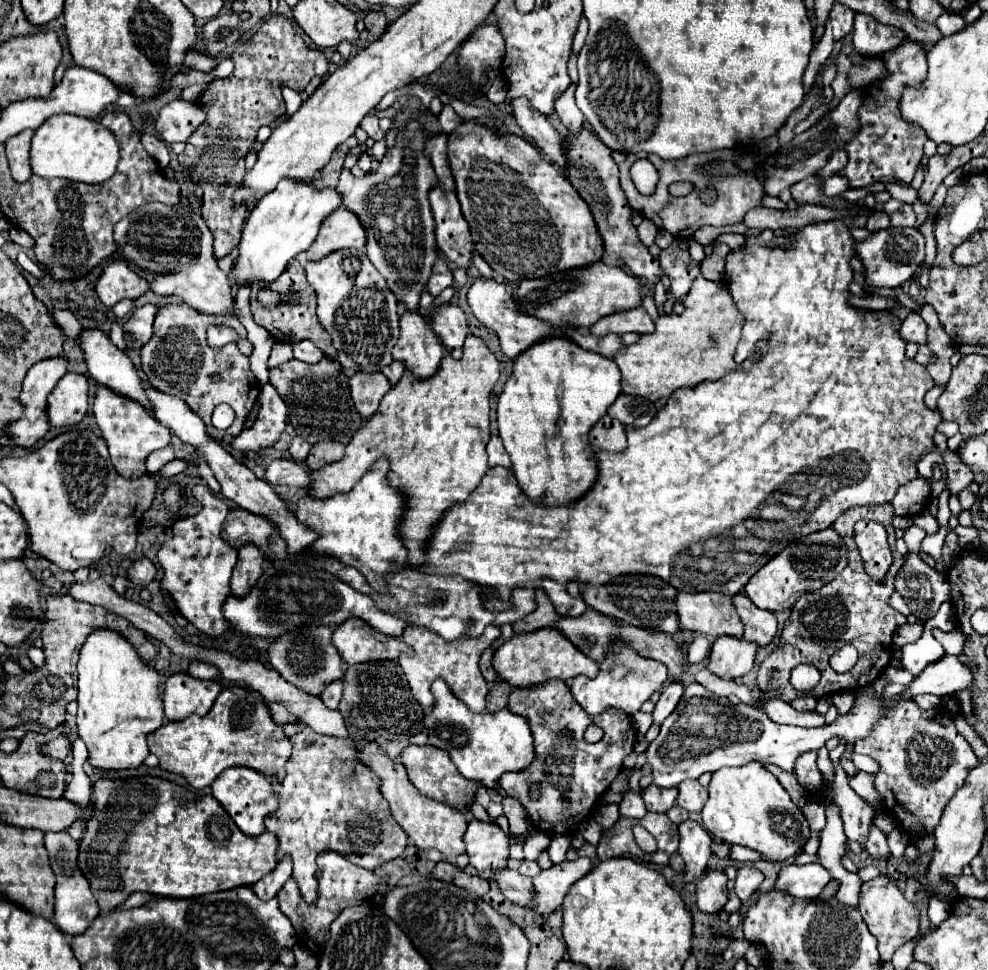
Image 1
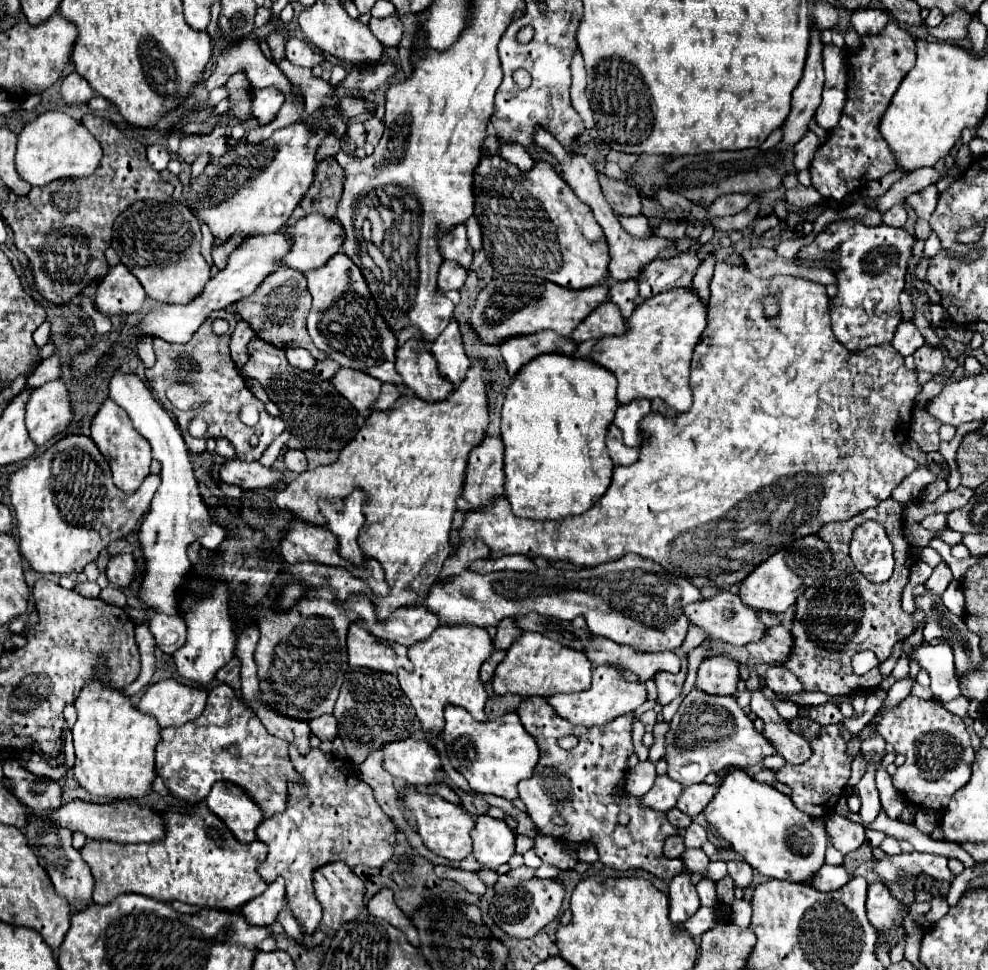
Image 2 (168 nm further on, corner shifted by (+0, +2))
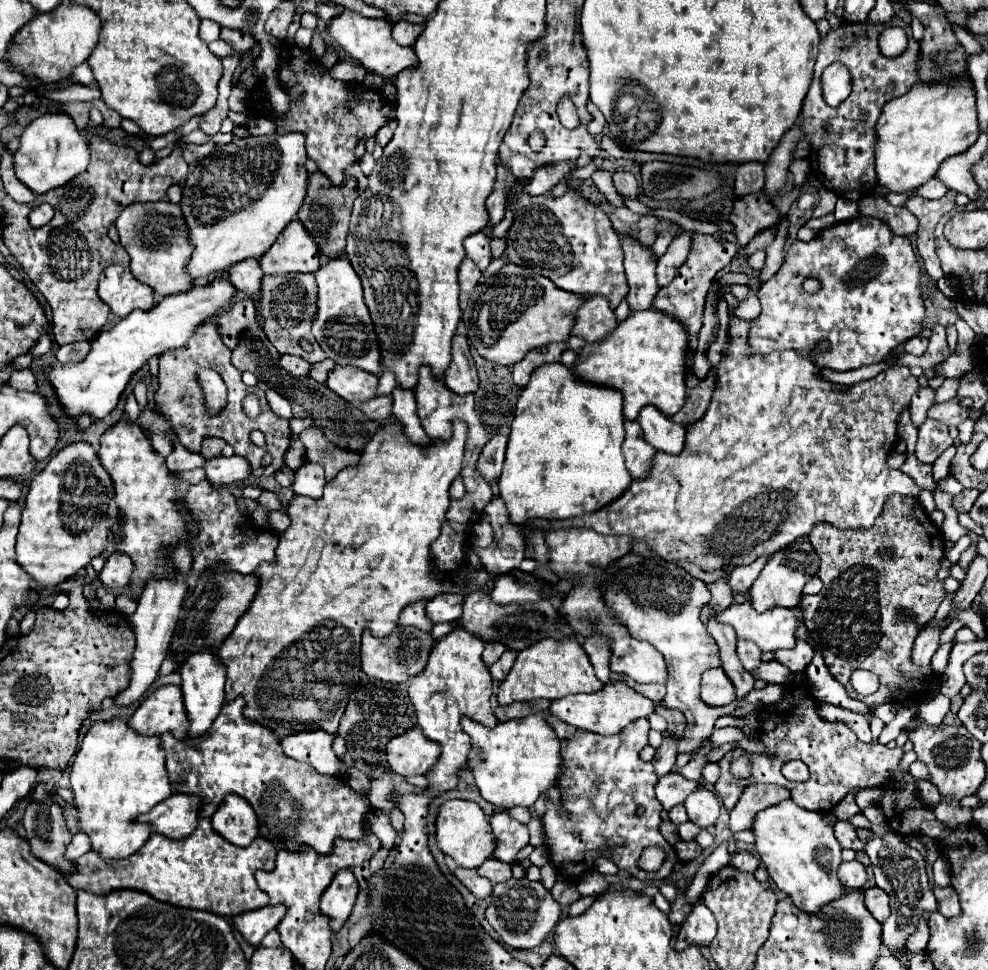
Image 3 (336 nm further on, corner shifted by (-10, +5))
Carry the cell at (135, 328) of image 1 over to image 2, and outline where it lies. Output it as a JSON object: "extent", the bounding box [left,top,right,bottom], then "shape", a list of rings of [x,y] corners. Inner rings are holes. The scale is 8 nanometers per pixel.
{"extent":[136,339,156,367],"shape":[[[142,339],[138,345],[136,345],[136,353],[140,357],[140,361],[144,363],[144,367],[152,367],[156,357],[154,357],[154,349],[152,349],[152,339]]]}

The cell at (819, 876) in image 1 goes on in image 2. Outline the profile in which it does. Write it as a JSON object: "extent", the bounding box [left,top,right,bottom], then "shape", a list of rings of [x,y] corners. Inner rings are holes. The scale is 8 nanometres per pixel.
{"extent":[810,865,852,891],"shape":[[[824,865],[818,875],[812,879],[810,885],[814,885],[814,889],[818,891],[836,891],[840,889],[842,885],[846,885],[852,877],[848,875],[848,871],[840,865],[840,867],[834,867],[834,865]]]}

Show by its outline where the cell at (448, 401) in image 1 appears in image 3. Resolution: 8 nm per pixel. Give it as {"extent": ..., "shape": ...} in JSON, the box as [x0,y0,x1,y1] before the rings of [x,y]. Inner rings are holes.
{"extent":[218,420,468,738],"shape":[[[394,420],[394,422],[384,424],[384,426],[378,428],[378,432],[372,436],[372,440],[364,446],[364,450],[360,454],[360,462],[356,466],[348,466],[348,468],[340,470],[336,478],[326,482],[322,498],[308,498],[308,496],[294,494],[288,500],[286,514],[290,518],[290,526],[288,526],[286,532],[280,534],[280,544],[276,548],[276,558],[272,562],[262,562],[256,568],[256,574],[260,578],[258,596],[250,604],[248,612],[238,620],[232,636],[228,636],[228,640],[224,640],[224,644],[218,650],[220,660],[228,668],[228,674],[226,674],[226,700],[234,700],[238,694],[242,694],[246,698],[244,716],[248,716],[250,720],[256,720],[260,724],[272,726],[272,730],[280,738],[284,738],[288,732],[312,730],[312,728],[322,728],[328,734],[336,734],[340,718],[342,718],[344,708],[348,704],[348,696],[350,696],[352,688],[356,688],[356,684],[360,680],[358,678],[358,674],[360,674],[358,654],[360,654],[362,630],[370,628],[370,630],[374,630],[376,636],[388,636],[398,628],[398,616],[406,606],[416,604],[416,602],[432,600],[438,594],[458,592],[458,586],[454,586],[454,582],[450,582],[450,578],[436,568],[436,562],[434,562],[434,556],[432,556],[432,542],[438,540],[440,528],[446,522],[446,512],[450,508],[450,492],[448,490],[450,490],[452,482],[456,480],[456,476],[460,476],[460,472],[462,472],[466,438],[468,438],[468,426],[462,420],[452,420],[452,436],[450,436],[450,440],[440,440],[438,438],[438,440],[430,440],[428,446],[422,446],[422,444],[414,444],[404,434],[404,426],[400,424],[400,420]]]}

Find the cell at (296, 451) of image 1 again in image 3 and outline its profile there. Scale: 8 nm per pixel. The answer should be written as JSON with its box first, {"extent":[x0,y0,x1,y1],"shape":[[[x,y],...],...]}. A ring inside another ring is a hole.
{"extent":[292,462,326,498],"shape":[[[304,462],[294,472],[292,490],[294,490],[294,494],[302,494],[302,496],[310,496],[310,498],[320,498],[324,482],[326,482],[324,468],[320,464],[314,464],[314,462]]]}

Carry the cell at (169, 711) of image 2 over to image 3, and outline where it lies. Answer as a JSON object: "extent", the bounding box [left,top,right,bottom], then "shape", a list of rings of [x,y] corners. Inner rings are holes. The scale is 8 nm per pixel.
{"extent":[130,684,190,738],"shape":[[[166,684],[146,696],[132,714],[130,726],[140,734],[164,734],[170,730],[176,738],[186,738],[190,720],[180,686]]]}

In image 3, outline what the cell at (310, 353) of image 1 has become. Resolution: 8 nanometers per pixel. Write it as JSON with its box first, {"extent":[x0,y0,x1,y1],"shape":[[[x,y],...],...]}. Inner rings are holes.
{"extent":[280,354,310,376],"shape":[[[284,354],[280,358],[280,366],[286,368],[290,374],[294,376],[308,376],[310,374],[310,364],[302,358],[302,356],[294,356],[294,354]]]}

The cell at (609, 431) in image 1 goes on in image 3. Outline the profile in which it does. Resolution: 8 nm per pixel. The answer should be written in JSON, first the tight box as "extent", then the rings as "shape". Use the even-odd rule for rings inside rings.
{"extent":[622,420,656,478],"shape":[[[626,420],[624,430],[626,430],[626,440],[622,444],[622,452],[626,458],[626,468],[630,470],[632,478],[646,476],[648,464],[650,464],[656,450],[644,440],[642,428],[636,420]]]}

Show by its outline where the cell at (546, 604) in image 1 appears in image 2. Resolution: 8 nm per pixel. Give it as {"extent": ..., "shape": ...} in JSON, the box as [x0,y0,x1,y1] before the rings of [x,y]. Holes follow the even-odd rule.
{"extent":[492,619,520,651],"shape":[[[502,619],[502,623],[498,623],[496,627],[496,635],[492,637],[492,643],[496,649],[506,651],[518,635],[520,635],[520,629],[514,627],[514,619]]]}

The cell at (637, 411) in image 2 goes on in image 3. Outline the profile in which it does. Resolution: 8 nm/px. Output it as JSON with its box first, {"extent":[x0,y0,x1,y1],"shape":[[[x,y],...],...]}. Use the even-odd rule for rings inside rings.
{"extent":[638,406,684,454],"shape":[[[644,406],[638,414],[638,422],[644,430],[644,440],[656,450],[678,454],[684,448],[684,426],[670,422],[656,406]]]}

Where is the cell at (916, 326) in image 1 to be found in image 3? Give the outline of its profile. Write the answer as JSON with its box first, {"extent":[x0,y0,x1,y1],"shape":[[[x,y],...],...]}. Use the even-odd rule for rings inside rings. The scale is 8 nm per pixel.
{"extent":[904,336,928,356],"shape":[[[914,336],[914,338],[910,338],[910,340],[904,342],[904,352],[914,354],[914,356],[920,356],[920,354],[924,354],[926,346],[928,346],[928,338],[924,338],[924,336]]]}

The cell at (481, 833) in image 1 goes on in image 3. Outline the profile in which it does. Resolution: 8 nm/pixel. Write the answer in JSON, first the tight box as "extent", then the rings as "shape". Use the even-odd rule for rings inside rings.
{"extent":[490,812,528,862],"shape":[[[498,812],[490,816],[490,826],[496,836],[494,858],[502,862],[512,862],[516,854],[528,844],[528,828],[516,820],[512,820],[506,812]]]}

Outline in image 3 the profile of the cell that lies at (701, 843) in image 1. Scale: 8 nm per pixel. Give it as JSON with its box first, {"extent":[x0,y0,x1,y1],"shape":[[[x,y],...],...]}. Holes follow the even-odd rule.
{"extent":[676,900,716,950],"shape":[[[698,900],[690,914],[686,916],[680,932],[678,932],[678,942],[676,942],[676,950],[684,950],[688,944],[698,944],[698,946],[706,946],[714,940],[716,936],[716,920],[712,916],[712,912],[708,910],[708,906]]]}

